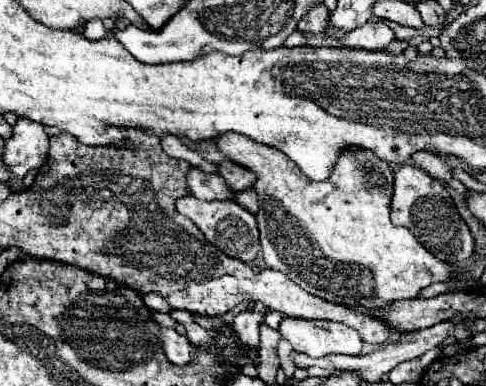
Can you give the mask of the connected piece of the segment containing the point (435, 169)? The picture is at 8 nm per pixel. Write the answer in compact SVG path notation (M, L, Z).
M416 152L410 160L406 160L406 164L424 170L424 172L430 174L432 178L438 178L438 180L446 182L452 190L456 190L458 194L466 196L466 186L464 186L460 180L454 178L452 168L450 168L440 156L434 156L434 154L428 154L428 152Z

